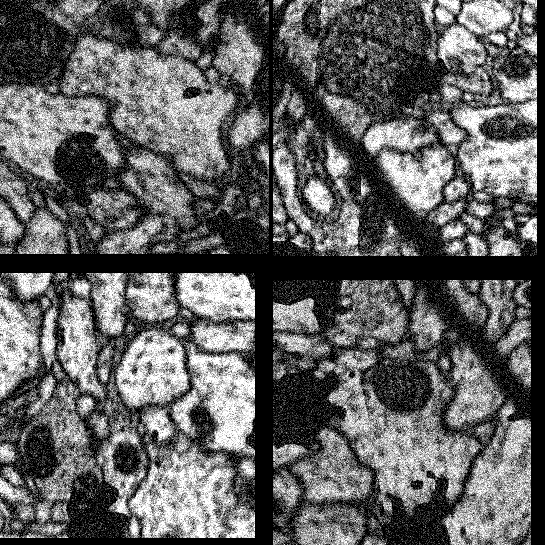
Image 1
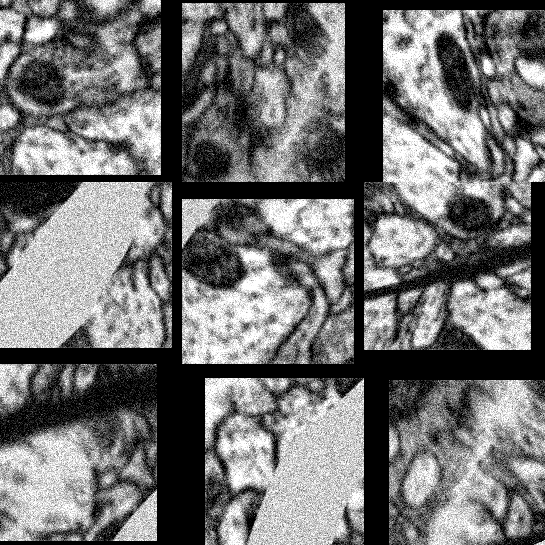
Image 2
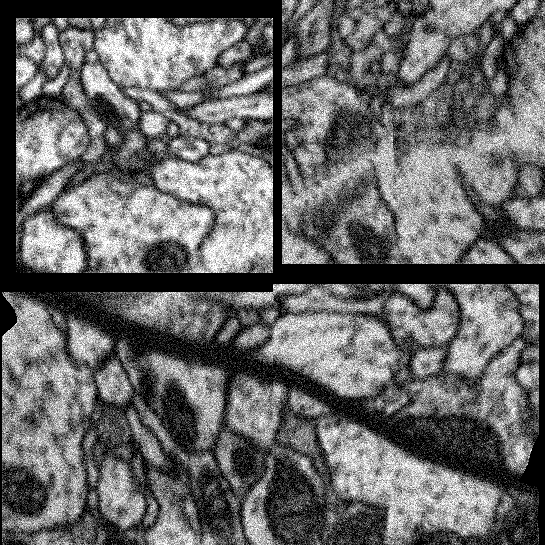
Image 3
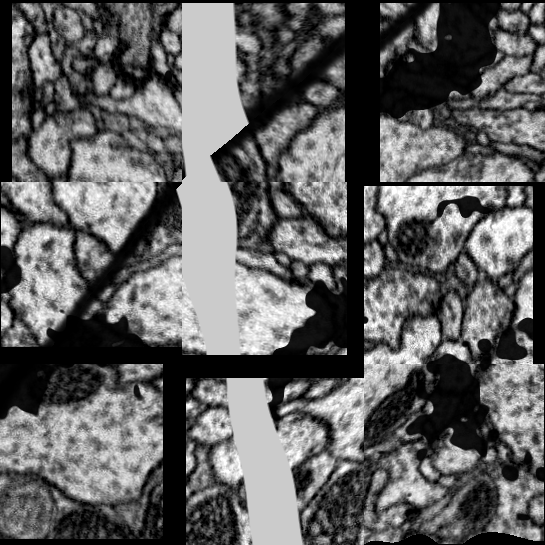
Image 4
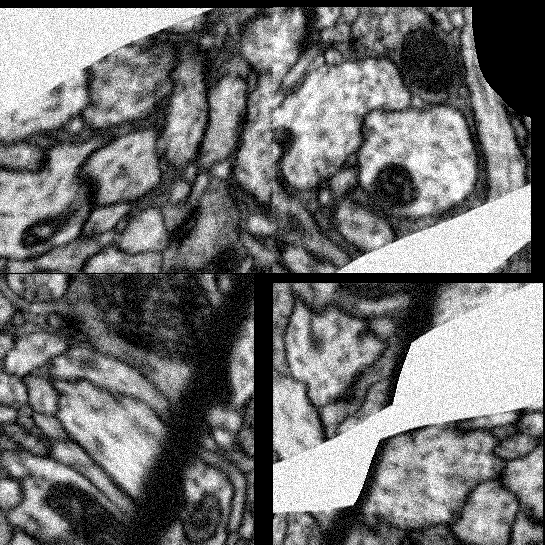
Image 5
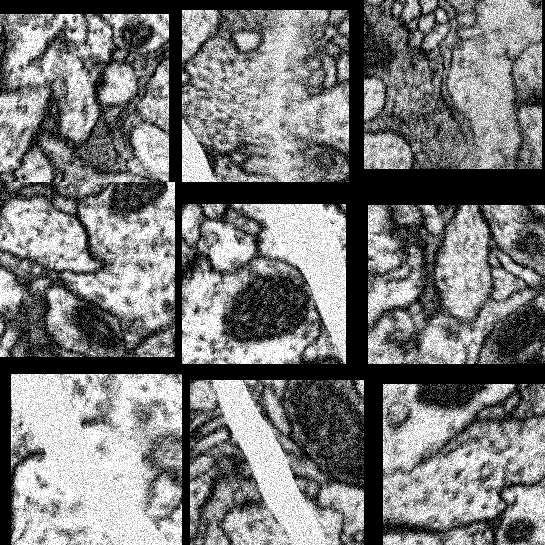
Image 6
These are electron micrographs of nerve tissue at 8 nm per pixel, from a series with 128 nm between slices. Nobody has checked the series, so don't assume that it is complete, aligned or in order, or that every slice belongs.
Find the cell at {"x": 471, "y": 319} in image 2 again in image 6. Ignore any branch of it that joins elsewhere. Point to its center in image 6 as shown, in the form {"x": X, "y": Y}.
{"x": 63, "y": 517}

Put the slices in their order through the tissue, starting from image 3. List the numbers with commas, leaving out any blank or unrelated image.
3, 4, 2, 5, 1, 6

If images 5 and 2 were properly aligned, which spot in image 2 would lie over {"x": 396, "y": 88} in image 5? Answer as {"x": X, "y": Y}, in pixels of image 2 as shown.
{"x": 76, "y": 110}

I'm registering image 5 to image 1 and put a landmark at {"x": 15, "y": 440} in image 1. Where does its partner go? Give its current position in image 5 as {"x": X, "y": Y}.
{"x": 255, "y": 228}

